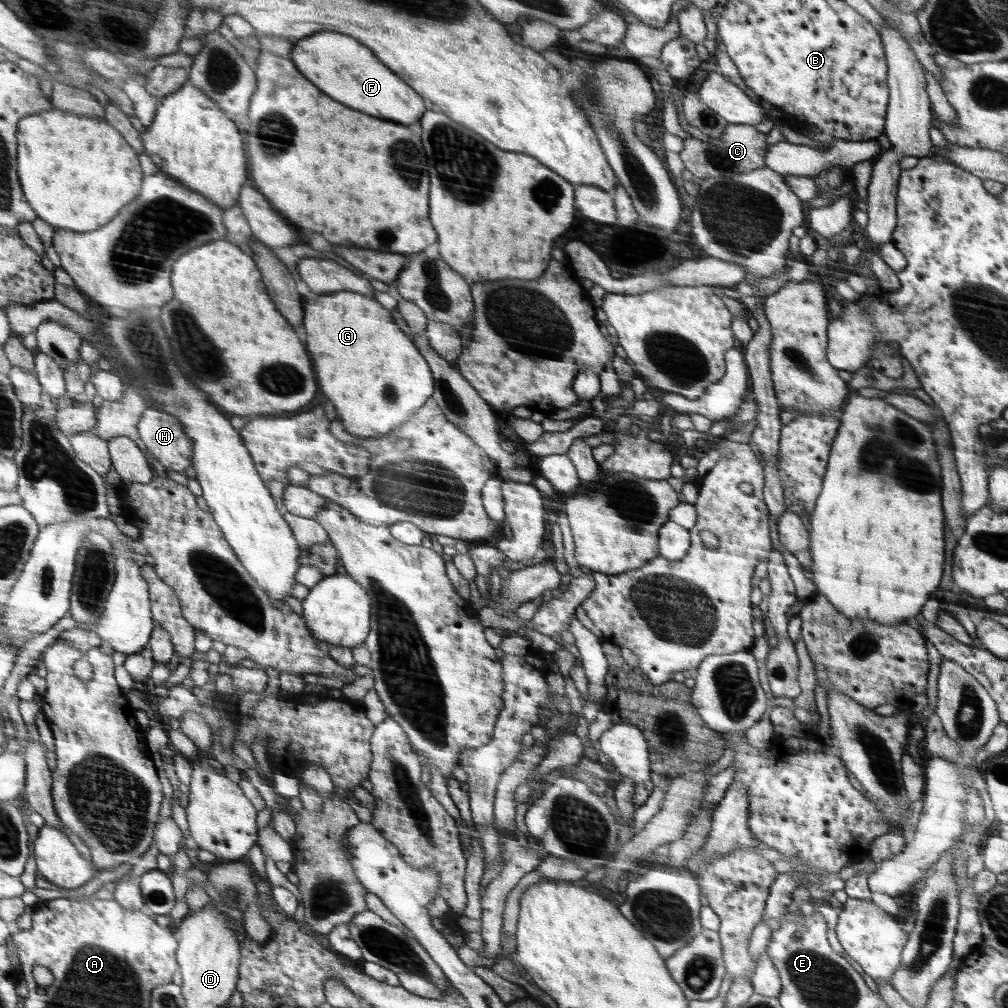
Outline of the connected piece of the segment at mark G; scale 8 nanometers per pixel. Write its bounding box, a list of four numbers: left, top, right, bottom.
[304,291,436,438]

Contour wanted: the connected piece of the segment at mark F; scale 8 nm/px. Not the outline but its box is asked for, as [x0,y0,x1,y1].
[290,32,426,124]

